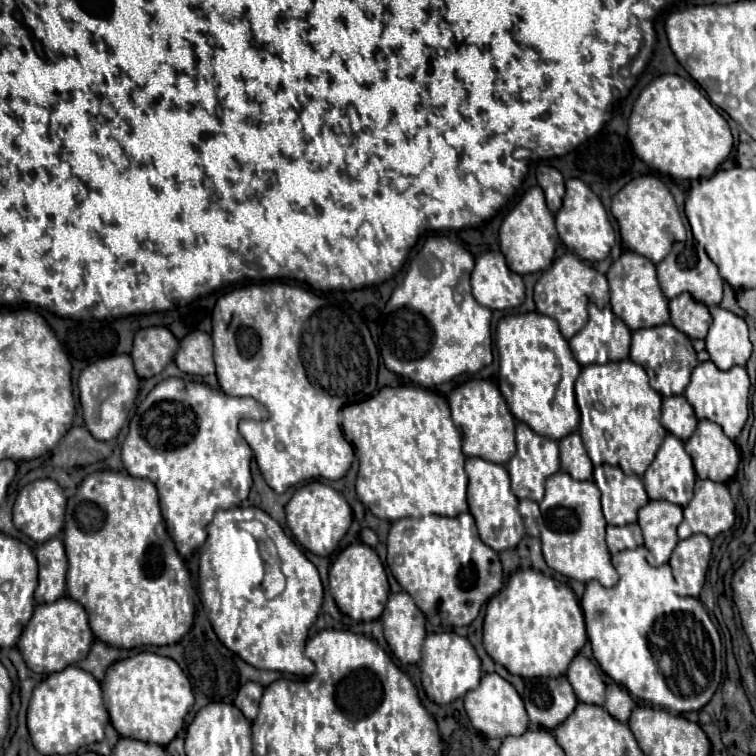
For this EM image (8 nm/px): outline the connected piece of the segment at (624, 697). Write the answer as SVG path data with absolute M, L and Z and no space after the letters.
M610 683L604 707L608 709L608 713L612 713L612 717L616 717L622 723L628 723L630 711L634 707L634 699L630 697L630 693L622 685Z

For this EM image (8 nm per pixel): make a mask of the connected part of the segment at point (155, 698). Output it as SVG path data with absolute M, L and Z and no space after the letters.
M140 651L128 659L112 663L102 681L102 693L110 721L122 737L162 747L166 747L184 727L184 717L194 703L192 685L176 661L150 651Z

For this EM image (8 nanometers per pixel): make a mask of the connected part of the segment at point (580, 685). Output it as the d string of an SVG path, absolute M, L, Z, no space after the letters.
M578 653L574 657L574 661L570 663L566 677L568 677L568 681L572 681L578 701L592 703L592 705L604 705L606 685L600 677L600 669L596 663L592 663L582 653Z

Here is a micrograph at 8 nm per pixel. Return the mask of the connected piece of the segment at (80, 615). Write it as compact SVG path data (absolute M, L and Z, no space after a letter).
M68 595L56 599L54 603L40 603L34 609L32 621L28 621L20 641L18 649L26 661L26 665L34 673L54 673L68 665L78 663L84 659L90 651L90 645L94 641L94 633L88 625L88 615L84 607L78 601L72 601Z

